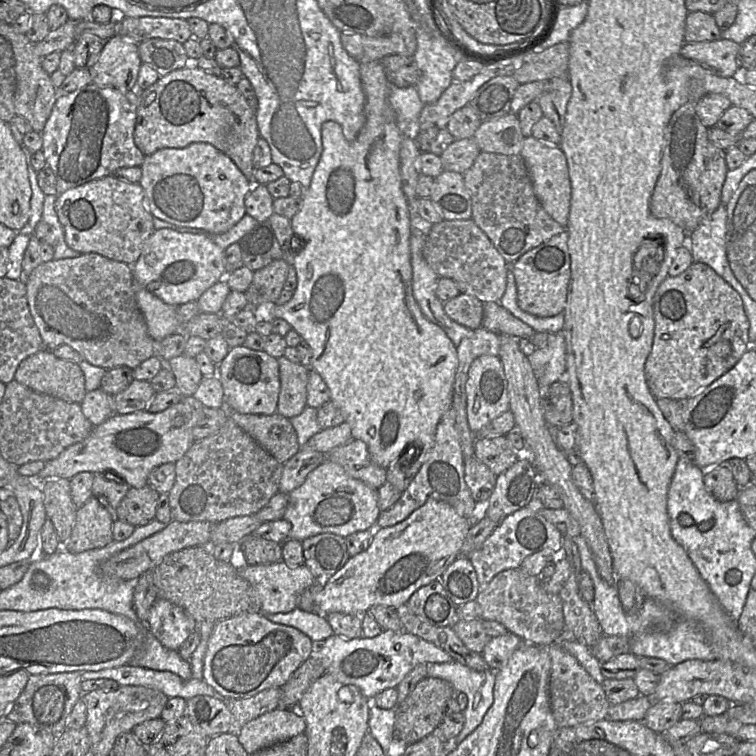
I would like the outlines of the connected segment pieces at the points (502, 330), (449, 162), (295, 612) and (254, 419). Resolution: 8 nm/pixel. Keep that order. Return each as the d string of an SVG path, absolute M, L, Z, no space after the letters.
M500 303L484 304L482 327L498 334L530 339L536 332L530 326L514 317Z
M473 138L455 140L440 155L444 171L464 174L472 167L480 152Z
M298 606L288 613L262 613L268 620L294 627L306 634L312 641L322 644L323 641L334 635L325 616L318 613L306 612Z
M228 410L229 417L282 464L301 449L297 433L289 418L278 412L272 415L260 415Z

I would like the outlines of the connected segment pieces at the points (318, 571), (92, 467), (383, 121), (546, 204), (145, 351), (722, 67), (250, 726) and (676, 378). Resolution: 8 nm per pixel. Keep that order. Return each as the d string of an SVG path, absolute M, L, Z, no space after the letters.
M321 533L302 542L304 564L317 580L325 580L339 571L350 555L344 537Z
M182 402L158 413L146 410L130 414L114 414L83 441L66 448L60 455L47 461L37 481L51 478L71 479L81 472L113 473L129 487L142 488L148 485L148 476L156 467L165 463L176 463L195 442L192 429L197 424L195 411Z
M372 61L360 64L360 78L366 98L365 125L354 141L348 141L339 123L328 120L322 124L322 154L311 184L303 195L302 208L291 219L295 242L299 243L296 240L297 236L302 240L296 249L299 253L294 258L298 285L290 301L275 305L271 317L285 319L309 344L312 349L310 368L319 373L327 384L330 390L330 401L334 402L344 413L345 422L351 427L352 437L364 441L373 462L387 470L393 460L399 458L403 451L407 451L412 446L417 446L422 453L428 453L433 448L437 425L442 416L452 407L458 353L457 346L454 345L446 332L422 313L413 295L410 252L411 208L402 189L400 168L400 146L403 134L409 128L399 125L392 115L388 102L391 85L381 62Z
M533 136L524 138L520 153L523 158L533 184L534 193L547 214L563 227L567 226L570 200L571 183L567 159L560 146L550 145L537 140Z
M84 253L74 258L41 263L25 278L25 283L30 313L40 332L44 348L53 350L68 345L91 365L106 370L120 366L134 369L157 355L157 342L149 335L136 300L132 266L97 253Z
M719 39L684 43L678 55L708 65L721 77L741 77L739 50L740 44L732 40Z
M298 705L277 707L247 722L237 730L237 736L246 752L252 754L302 734L305 729L306 722L298 711Z
M693 262L690 267L682 274L676 277L668 276L659 286L654 296L654 340L652 350L646 360L644 373L646 383L656 399L672 399L686 401L700 391L704 390L715 380L732 369L741 359L743 354L750 348L749 343L749 328L750 322L744 310L744 304L735 289L733 289L722 277L720 277L710 266L700 262Z

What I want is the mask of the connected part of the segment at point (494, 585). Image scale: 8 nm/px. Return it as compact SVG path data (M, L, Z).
M519 567L498 573L475 600L481 608L481 620L497 621L508 632L536 646L549 647L565 629L560 595L547 593L538 577L526 574Z

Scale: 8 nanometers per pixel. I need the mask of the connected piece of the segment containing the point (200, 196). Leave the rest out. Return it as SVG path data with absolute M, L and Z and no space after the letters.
M192 143L185 148L164 148L157 150L153 154L145 157L140 168L142 170L140 185L147 196L149 211L155 218L177 226L190 227L221 234L230 230L246 214L245 199L253 187L253 181L247 178L227 155L209 143Z

